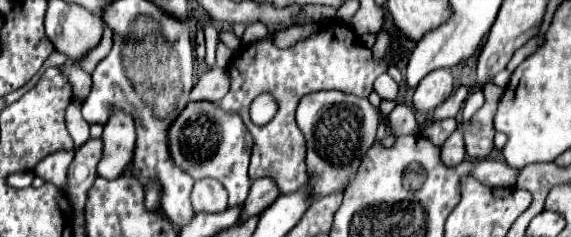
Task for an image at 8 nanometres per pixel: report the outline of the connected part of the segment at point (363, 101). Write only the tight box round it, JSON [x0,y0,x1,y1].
[296,90,418,198]

